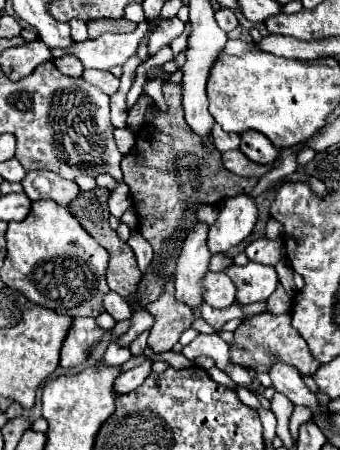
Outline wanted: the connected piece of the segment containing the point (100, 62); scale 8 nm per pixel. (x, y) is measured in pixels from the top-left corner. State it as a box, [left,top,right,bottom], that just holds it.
[49,20,149,69]

